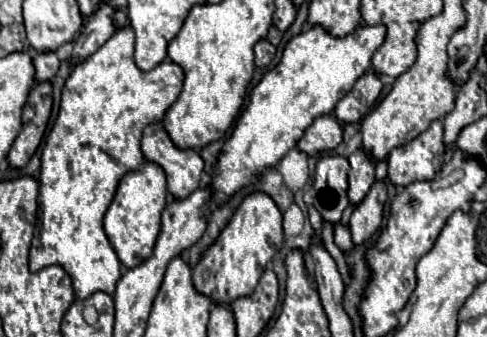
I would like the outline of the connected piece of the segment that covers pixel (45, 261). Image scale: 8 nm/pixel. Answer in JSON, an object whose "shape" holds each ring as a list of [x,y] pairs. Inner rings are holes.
{"shape":[[[129,25],[115,31],[99,51],[75,65],[63,87],[61,109],[41,155],[39,209],[29,251],[33,273],[49,265],[61,265],[71,277],[77,299],[85,299],[95,291],[113,295],[121,277],[121,263],[103,231],[103,215],[121,177],[145,163],[141,153],[143,129],[163,119],[181,87],[183,71],[169,59],[149,73],[135,65],[133,29]]]}

